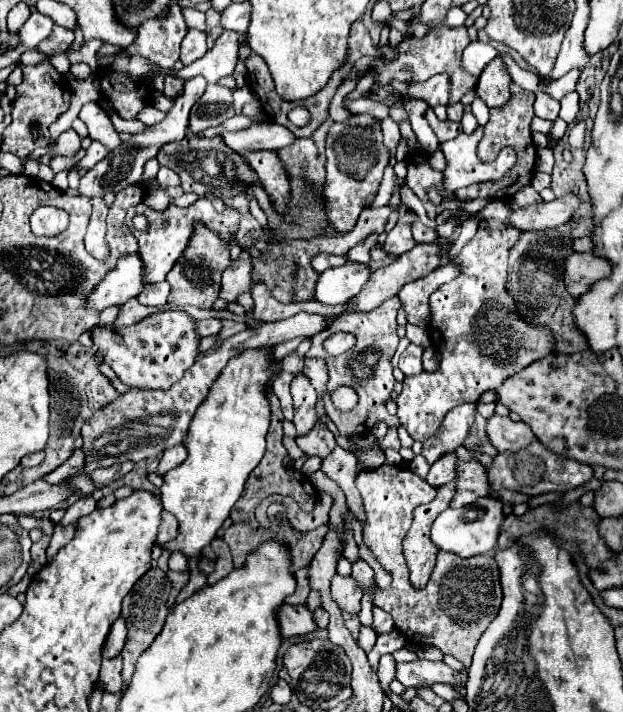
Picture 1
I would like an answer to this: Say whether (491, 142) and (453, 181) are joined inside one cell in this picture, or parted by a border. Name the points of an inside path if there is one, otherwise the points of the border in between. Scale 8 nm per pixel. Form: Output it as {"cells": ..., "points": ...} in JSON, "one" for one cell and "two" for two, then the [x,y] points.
{"cells":"two","points":[[510,147],[503,148],[499,152],[497,159],[494,159],[493,162],[486,163],[479,160],[477,146],[483,137],[483,127]]}

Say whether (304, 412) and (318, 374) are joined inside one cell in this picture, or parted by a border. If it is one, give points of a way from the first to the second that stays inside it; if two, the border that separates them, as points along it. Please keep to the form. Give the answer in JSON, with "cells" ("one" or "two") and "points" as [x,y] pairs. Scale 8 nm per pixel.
{"cells":"two","points":[[302,373],[304,373],[310,379],[310,382],[318,395],[316,411],[319,418]]}

